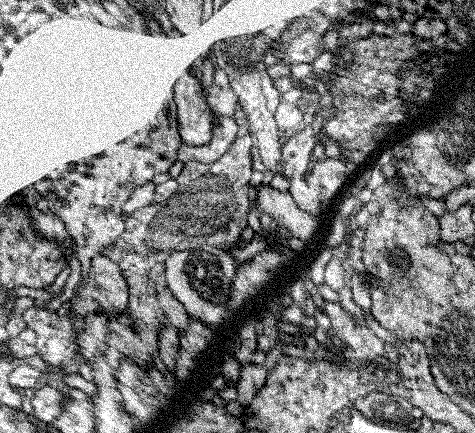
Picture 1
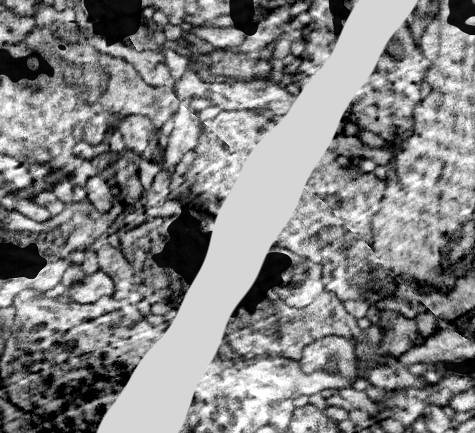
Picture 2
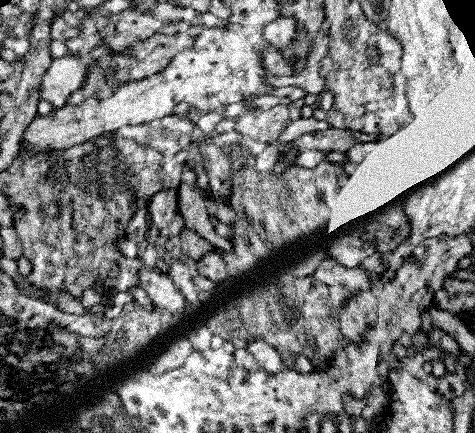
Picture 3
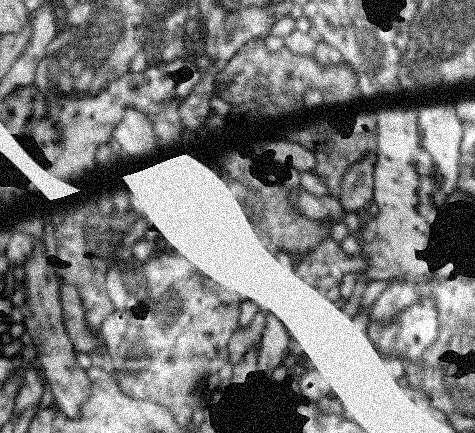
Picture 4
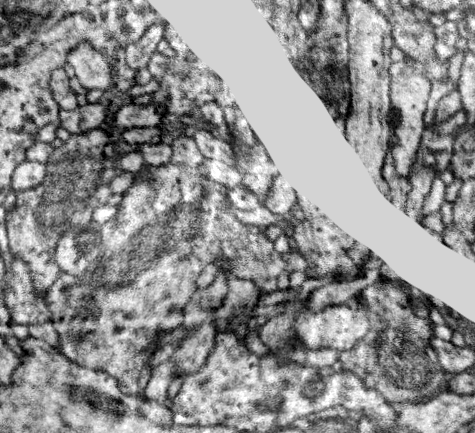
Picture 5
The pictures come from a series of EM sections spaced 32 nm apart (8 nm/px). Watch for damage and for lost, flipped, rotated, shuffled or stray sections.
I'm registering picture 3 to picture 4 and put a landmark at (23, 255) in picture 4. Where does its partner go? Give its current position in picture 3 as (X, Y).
(354, 395)

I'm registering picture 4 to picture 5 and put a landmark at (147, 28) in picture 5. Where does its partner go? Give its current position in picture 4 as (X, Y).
(193, 87)

